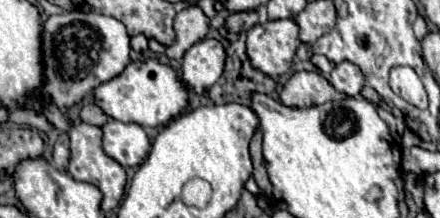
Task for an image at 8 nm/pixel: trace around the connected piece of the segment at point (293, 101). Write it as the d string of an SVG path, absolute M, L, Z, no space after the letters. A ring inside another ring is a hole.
M299 71L291 75L281 91L281 103L287 107L311 107L327 101L341 101L345 95L339 93L321 73Z

